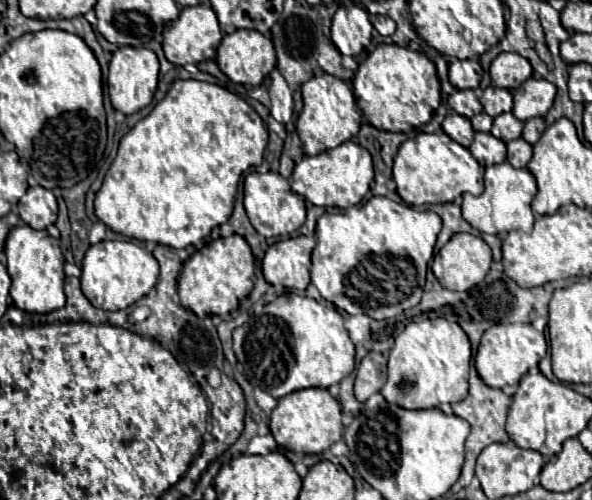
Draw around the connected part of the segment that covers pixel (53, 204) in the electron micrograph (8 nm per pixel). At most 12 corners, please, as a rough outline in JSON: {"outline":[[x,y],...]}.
{"outline":[[34,186],[20,198],[28,226],[44,230],[56,222],[57,199]]}

